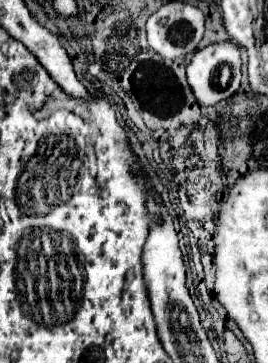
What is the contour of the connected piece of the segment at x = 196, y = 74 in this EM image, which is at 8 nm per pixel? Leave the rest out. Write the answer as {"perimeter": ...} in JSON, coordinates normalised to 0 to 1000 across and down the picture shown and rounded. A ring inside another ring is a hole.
{"perimeter":[[[810,116],[780,121],[757,138],[728,143],[720,165],[698,182],[698,226],[728,275],[750,292],[802,292],[854,264],[869,264],[899,231],[899,149],[869,116]]]}

